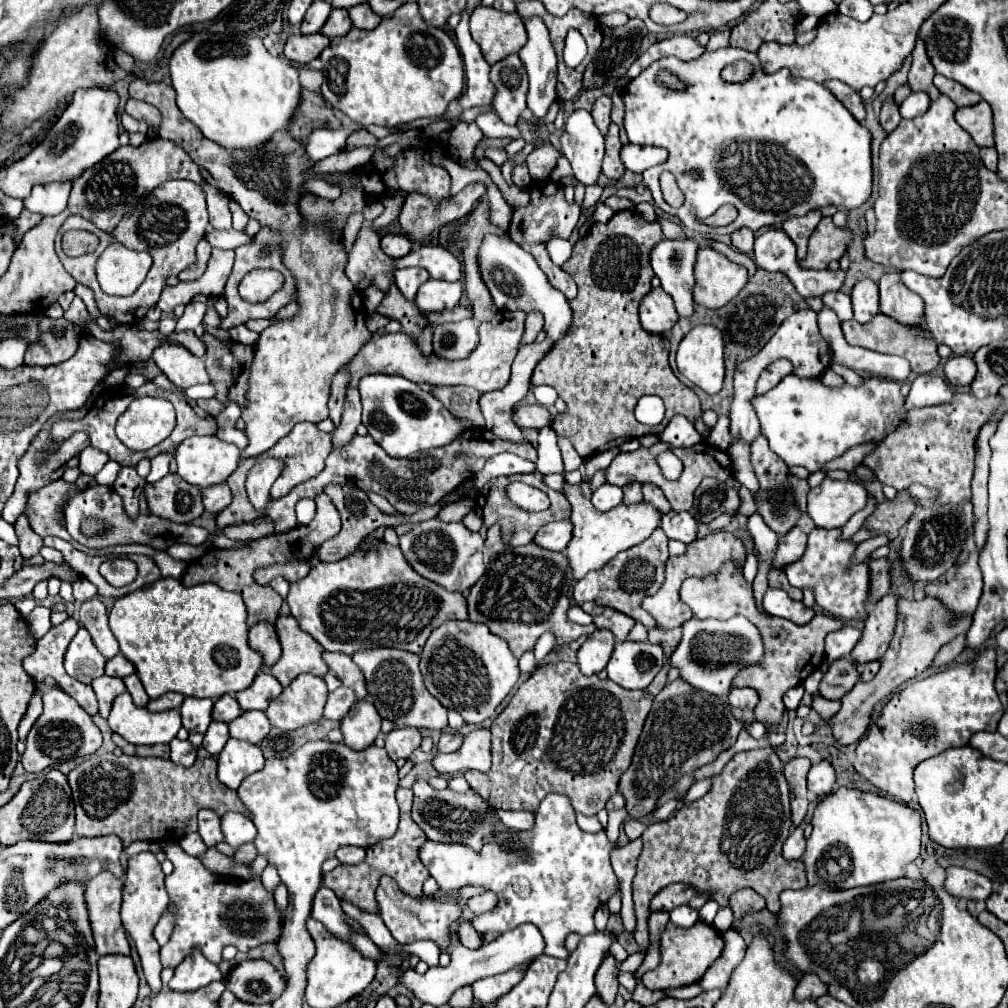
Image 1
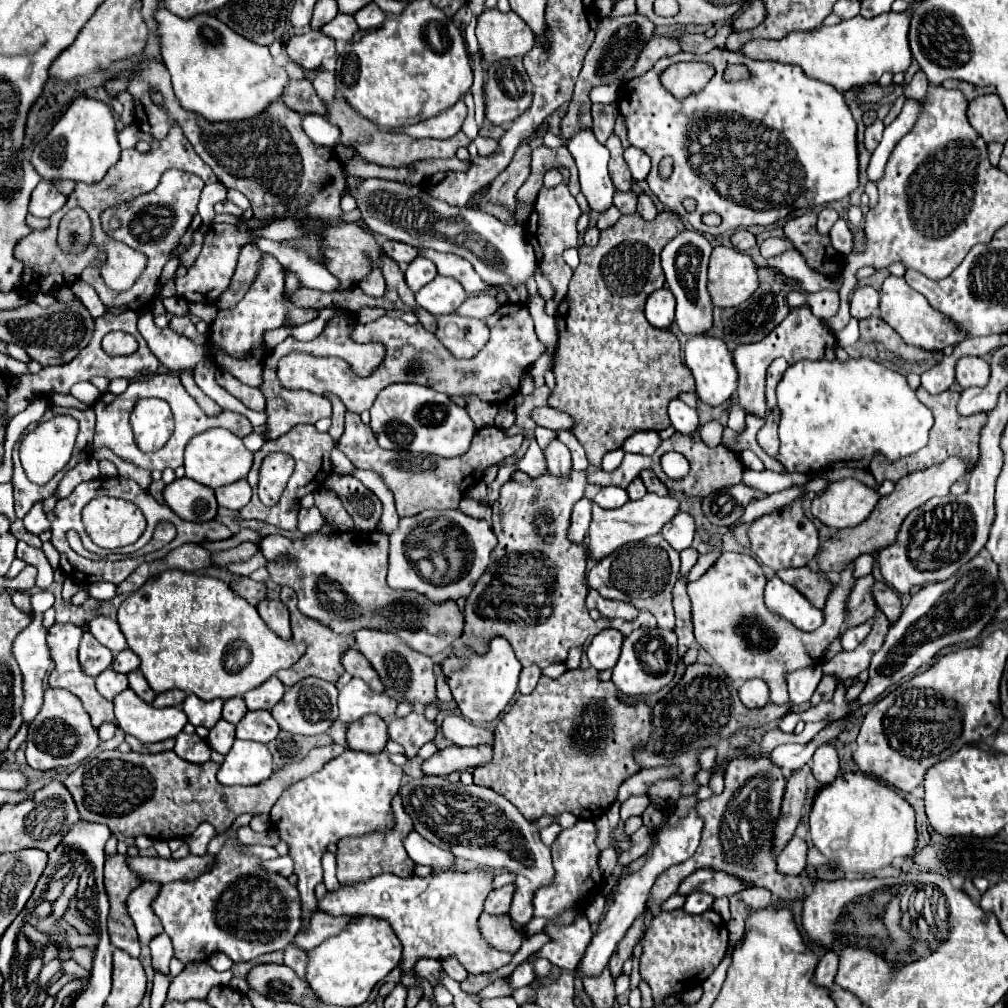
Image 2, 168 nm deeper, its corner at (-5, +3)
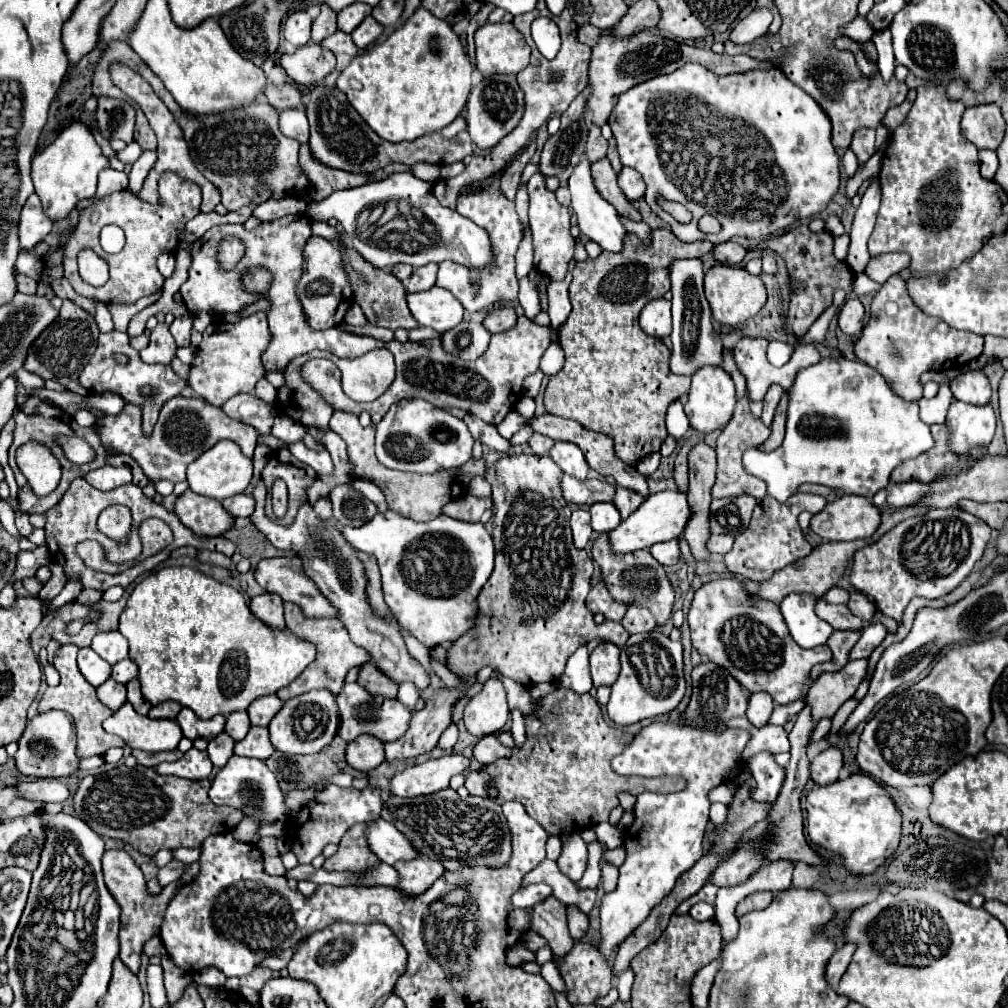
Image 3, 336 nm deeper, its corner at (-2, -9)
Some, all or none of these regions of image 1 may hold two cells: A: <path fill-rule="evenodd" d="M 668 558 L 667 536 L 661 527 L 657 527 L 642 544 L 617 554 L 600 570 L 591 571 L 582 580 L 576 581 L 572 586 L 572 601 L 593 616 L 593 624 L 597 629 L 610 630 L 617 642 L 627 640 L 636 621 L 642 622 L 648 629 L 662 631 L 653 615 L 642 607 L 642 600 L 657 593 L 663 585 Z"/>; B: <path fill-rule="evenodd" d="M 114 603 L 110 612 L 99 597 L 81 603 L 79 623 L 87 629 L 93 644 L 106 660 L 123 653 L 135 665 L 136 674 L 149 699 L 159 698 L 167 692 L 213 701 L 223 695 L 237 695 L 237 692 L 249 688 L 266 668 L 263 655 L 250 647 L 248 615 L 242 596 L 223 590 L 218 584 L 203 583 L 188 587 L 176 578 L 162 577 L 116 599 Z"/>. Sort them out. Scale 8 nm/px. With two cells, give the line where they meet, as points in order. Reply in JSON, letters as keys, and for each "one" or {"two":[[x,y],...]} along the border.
{"A":{"two":[[579,606],[588,600],[593,601],[622,611],[635,621]]},"B":{"two":[[108,612],[107,623],[119,646],[120,652]]}}

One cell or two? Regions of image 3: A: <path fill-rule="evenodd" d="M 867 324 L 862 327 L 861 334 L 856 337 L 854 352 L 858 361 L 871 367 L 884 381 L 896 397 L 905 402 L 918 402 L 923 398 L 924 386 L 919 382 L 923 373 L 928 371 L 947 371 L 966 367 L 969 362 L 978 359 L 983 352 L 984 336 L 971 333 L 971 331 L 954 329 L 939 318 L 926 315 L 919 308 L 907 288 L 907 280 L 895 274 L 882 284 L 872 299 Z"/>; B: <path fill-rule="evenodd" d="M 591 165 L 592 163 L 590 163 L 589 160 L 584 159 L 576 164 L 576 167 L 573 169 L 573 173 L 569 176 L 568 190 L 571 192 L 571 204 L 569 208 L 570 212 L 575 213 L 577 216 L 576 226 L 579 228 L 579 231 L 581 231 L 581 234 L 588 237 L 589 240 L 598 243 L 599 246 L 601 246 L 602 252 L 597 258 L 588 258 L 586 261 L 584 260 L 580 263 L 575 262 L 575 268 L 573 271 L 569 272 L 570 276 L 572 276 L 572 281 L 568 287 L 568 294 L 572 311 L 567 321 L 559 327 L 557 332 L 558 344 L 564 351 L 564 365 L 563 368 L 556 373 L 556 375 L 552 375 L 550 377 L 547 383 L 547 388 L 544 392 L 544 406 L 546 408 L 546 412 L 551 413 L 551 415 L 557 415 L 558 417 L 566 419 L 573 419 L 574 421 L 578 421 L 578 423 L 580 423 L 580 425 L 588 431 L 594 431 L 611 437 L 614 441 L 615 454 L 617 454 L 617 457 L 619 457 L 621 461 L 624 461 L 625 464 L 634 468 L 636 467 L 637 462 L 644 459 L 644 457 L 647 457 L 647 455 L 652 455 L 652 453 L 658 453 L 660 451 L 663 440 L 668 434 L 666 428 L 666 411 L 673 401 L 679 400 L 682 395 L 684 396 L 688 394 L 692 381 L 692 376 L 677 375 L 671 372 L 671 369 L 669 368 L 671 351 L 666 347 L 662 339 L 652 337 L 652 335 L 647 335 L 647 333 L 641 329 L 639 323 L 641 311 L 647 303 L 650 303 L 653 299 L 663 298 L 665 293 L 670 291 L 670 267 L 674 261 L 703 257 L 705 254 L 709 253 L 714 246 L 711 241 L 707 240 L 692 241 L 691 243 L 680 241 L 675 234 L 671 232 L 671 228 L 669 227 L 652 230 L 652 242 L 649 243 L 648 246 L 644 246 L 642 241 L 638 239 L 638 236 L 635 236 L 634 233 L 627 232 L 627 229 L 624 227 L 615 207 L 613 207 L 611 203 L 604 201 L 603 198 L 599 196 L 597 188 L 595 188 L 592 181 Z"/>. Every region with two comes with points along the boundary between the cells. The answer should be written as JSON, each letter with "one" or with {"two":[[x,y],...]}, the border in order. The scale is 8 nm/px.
{"A":"one","B":{"two":[[628,233],[625,236],[625,241],[620,251],[602,252]]}}

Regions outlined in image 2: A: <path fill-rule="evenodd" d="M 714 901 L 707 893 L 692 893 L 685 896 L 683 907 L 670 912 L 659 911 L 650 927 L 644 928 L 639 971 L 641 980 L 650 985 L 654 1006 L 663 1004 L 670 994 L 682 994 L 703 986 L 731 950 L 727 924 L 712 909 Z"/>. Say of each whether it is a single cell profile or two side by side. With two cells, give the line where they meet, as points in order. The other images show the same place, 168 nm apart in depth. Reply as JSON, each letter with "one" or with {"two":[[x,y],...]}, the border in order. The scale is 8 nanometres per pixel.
{"A":{"two":[[680,908],[689,914],[697,914],[711,908]]}}

